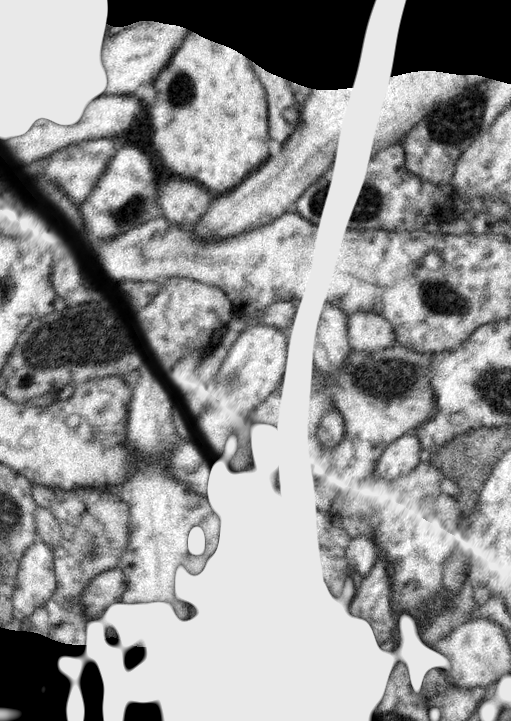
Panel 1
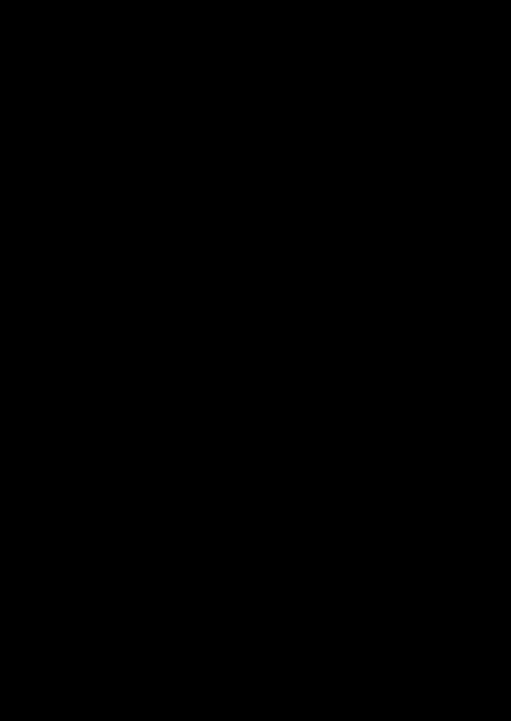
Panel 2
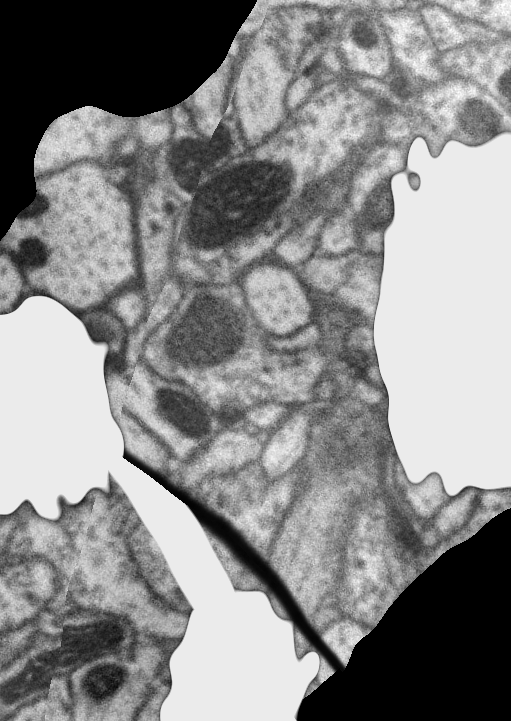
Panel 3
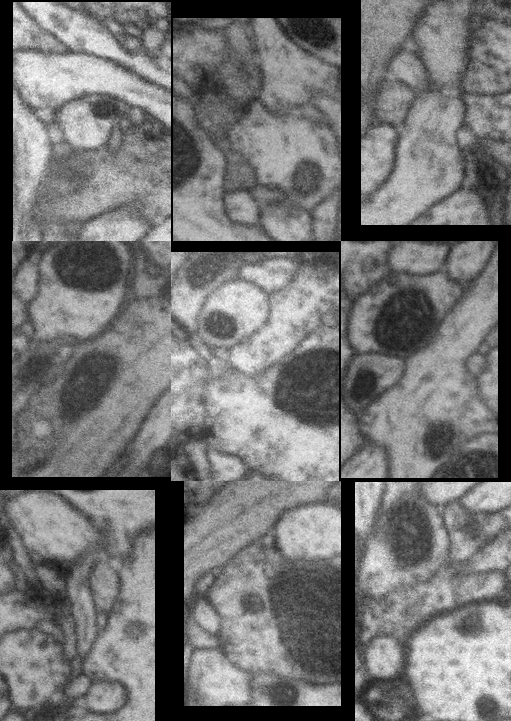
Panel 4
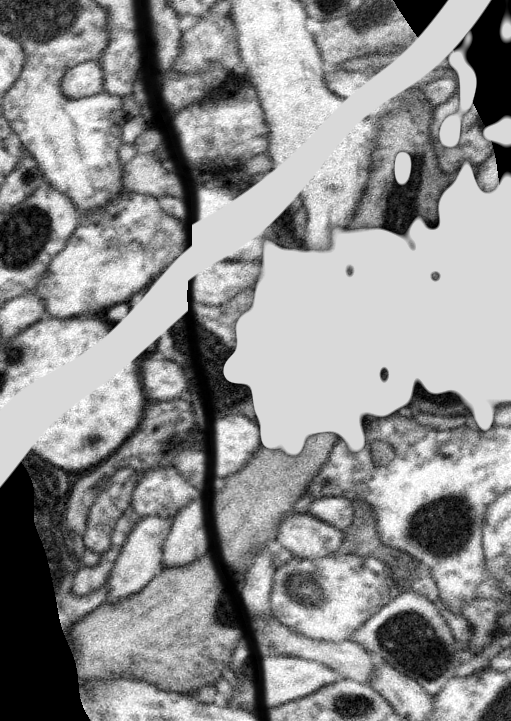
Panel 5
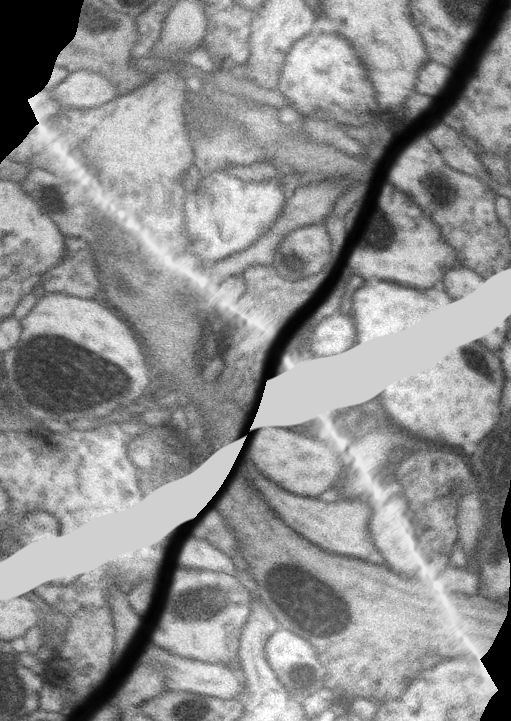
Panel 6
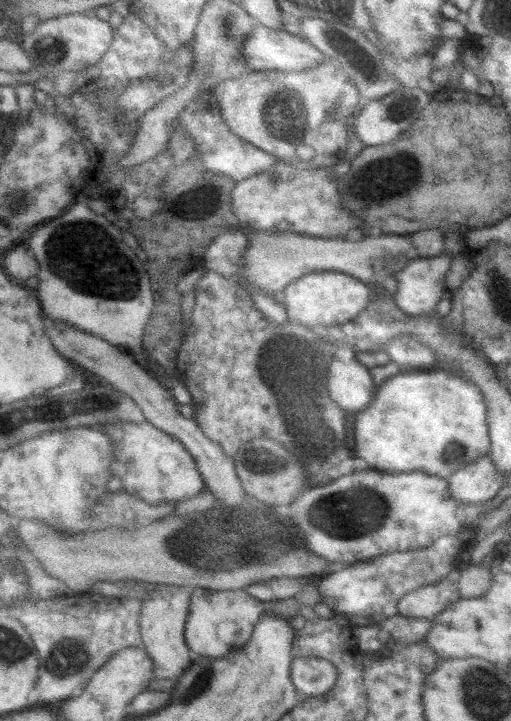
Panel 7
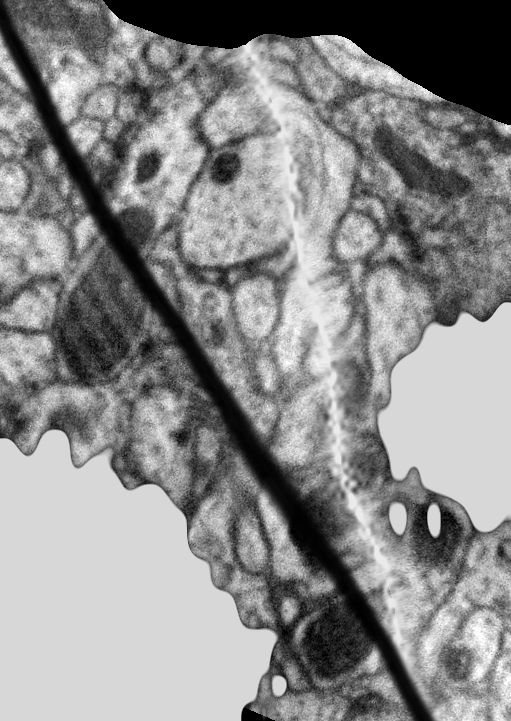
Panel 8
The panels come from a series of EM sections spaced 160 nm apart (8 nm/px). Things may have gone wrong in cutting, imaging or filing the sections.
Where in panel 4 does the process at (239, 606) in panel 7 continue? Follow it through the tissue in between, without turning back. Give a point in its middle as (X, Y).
(34, 664)

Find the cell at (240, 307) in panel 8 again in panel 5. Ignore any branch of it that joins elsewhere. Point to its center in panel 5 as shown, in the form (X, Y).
(162, 381)

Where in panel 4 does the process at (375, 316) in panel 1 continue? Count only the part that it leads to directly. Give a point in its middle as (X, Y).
(290, 228)

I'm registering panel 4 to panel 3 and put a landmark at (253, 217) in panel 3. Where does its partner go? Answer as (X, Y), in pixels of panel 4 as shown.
(381, 527)

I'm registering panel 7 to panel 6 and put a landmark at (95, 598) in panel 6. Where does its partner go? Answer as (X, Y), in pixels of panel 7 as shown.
(153, 98)

